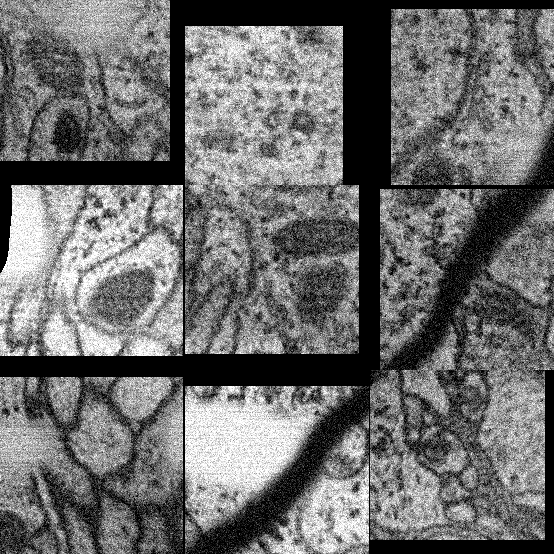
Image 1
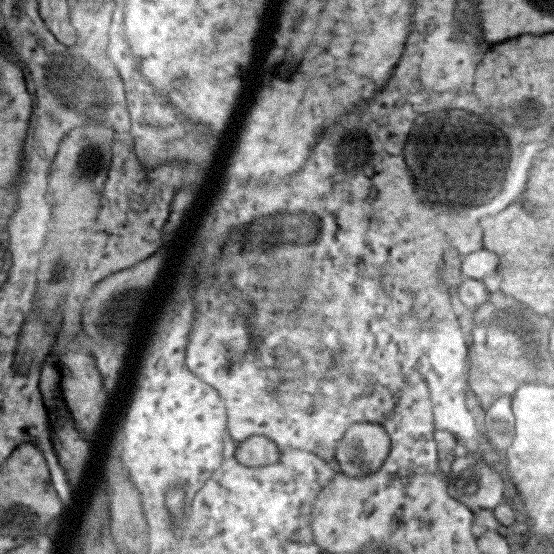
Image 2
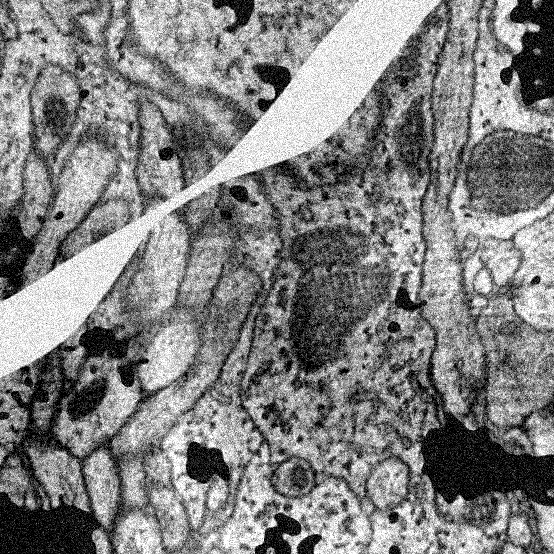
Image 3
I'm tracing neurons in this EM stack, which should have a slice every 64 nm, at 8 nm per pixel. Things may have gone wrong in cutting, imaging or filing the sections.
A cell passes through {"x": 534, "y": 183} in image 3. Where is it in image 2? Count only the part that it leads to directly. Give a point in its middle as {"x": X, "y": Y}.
{"x": 457, "y": 157}

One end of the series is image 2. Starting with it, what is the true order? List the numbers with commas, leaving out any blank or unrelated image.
2, 1, 3

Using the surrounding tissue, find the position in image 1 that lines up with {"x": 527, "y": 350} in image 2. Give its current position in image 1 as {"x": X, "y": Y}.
{"x": 523, "y": 341}

